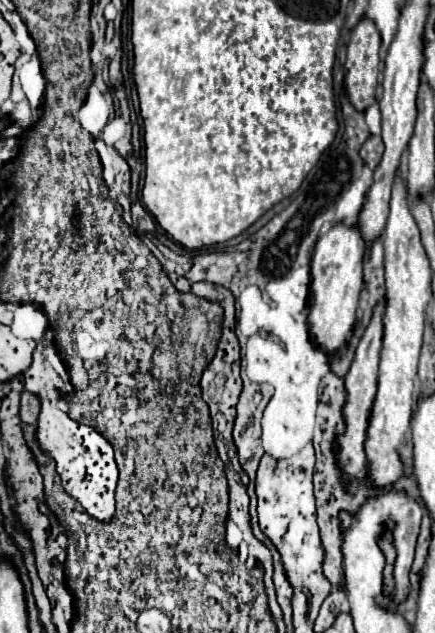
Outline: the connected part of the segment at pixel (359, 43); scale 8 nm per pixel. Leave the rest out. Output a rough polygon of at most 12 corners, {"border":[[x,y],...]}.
{"border":[[375,22],[353,28],[345,90],[363,112],[375,102],[381,36]]}

